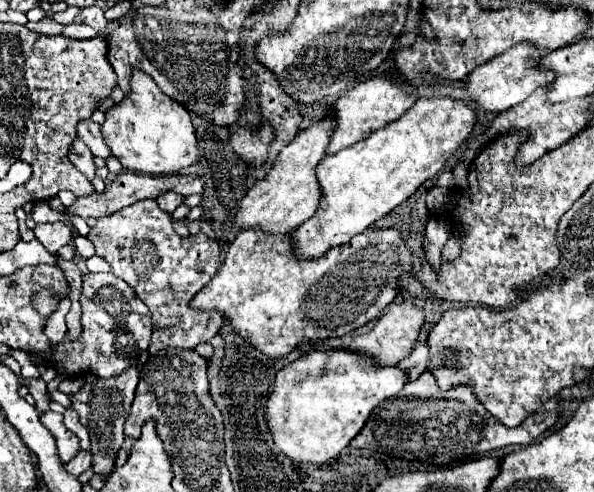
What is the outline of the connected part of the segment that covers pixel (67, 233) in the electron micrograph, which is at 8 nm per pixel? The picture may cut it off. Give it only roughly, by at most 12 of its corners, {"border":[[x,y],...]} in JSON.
{"border":[[63,222],[37,224],[35,238],[51,254],[73,238]]}

